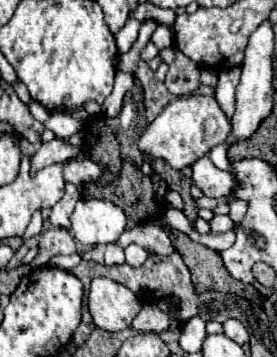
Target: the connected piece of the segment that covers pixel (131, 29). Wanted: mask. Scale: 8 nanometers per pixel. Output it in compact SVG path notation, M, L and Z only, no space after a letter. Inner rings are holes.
M127 21L125 27L115 35L115 41L117 41L117 49L119 49L119 53L129 51L129 47L131 47L131 45L135 43L135 39L137 39L139 27L141 27L139 21L133 21L133 23Z

